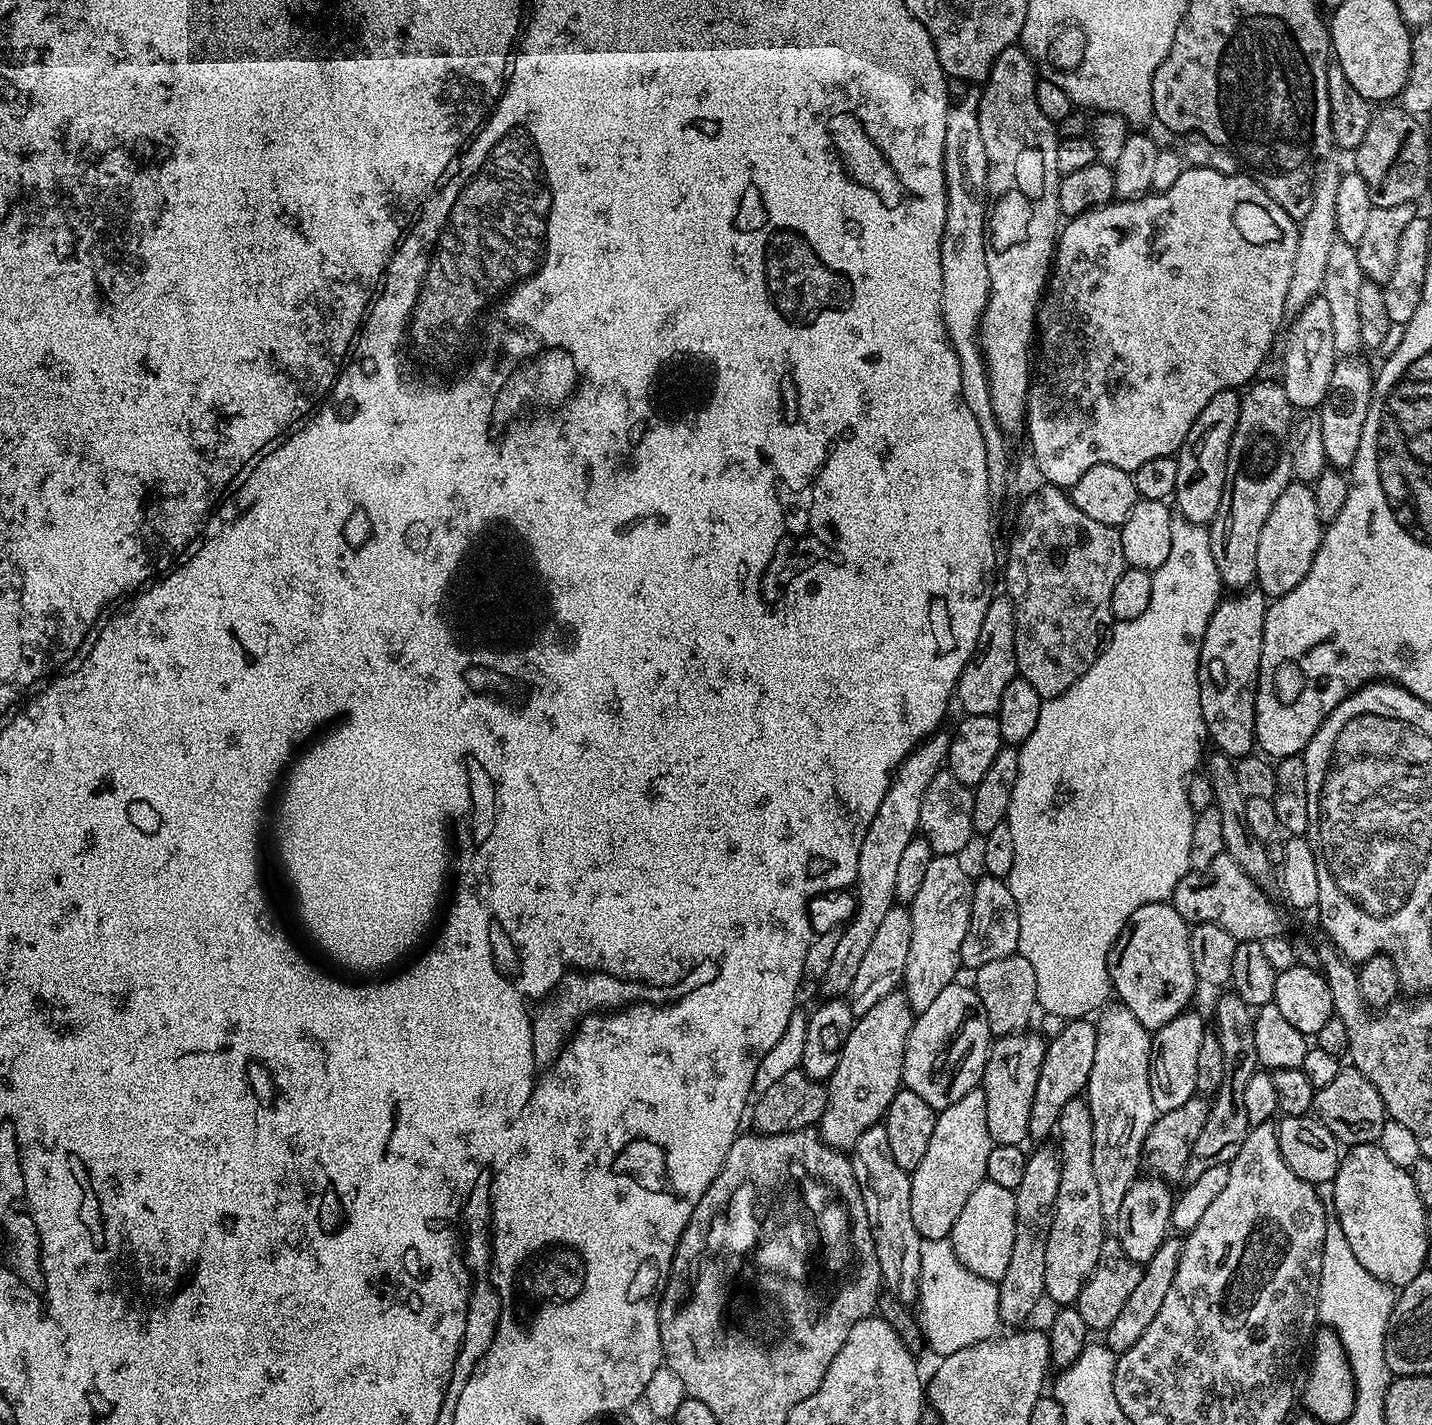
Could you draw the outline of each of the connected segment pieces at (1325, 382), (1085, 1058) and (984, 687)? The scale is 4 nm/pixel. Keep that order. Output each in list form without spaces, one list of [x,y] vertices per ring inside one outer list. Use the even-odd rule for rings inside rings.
[[[1323,294],[1313,298],[1287,325],[1283,340],[1284,377],[1282,377],[1282,383],[1286,390],[1286,398],[1292,403],[1293,409],[1319,409],[1326,398],[1326,390],[1330,390],[1330,374],[1334,374],[1334,366],[1338,359],[1334,346],[1330,309]]]
[[[1088,1018],[1067,1021],[1061,1033],[1047,1041],[1038,1086],[1034,1086],[1034,1106],[1030,1106],[1028,1134],[1033,1141],[1047,1141],[1047,1136],[1056,1132],[1056,1123],[1066,1102],[1077,1099],[1087,1089],[1090,1066],[1094,1064],[1095,1041],[1096,1025]]]
[[[997,595],[986,606],[986,618],[982,618],[982,630],[978,630],[978,642],[974,654],[966,662],[956,683],[955,703],[960,703],[970,716],[995,716],[1002,702],[1002,693],[1012,680],[1017,679],[1016,651],[1014,650],[1014,610],[1007,595]]]

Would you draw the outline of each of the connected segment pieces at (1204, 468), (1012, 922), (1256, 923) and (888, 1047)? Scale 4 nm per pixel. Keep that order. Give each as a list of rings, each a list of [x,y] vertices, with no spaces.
[[[1222,390],[1214,394],[1214,398],[1206,402],[1202,414],[1198,414],[1194,426],[1190,426],[1190,434],[1186,434],[1176,456],[1178,482],[1174,493],[1174,508],[1192,524],[1211,525],[1218,506],[1226,498],[1226,462],[1230,442],[1234,438],[1234,426],[1238,426],[1240,397],[1241,393],[1236,390]]]
[[[987,874],[981,877],[972,886],[972,913],[960,951],[960,963],[969,970],[1011,956],[1018,949],[1018,906],[1014,902],[1014,894],[1010,894],[1007,883],[1001,877]]]
[[[1223,855],[1214,858],[1209,868],[1189,871],[1188,875],[1178,882],[1171,903],[1187,920],[1189,925],[1213,924],[1222,926],[1236,941],[1265,940],[1271,936],[1281,935],[1280,912],[1276,904],[1263,892],[1264,888],[1252,880],[1242,870],[1234,858]]]
[[[900,990],[886,994],[866,1014],[855,1017],[838,1066],[826,1081],[828,1101],[818,1131],[831,1148],[852,1149],[870,1126],[883,1121],[890,1102],[902,1090],[906,1042],[913,1019],[910,1002]]]

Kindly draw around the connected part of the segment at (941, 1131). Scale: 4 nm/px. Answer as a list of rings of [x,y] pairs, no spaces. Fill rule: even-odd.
[[[977,1086],[970,1090],[970,1094],[962,1094],[958,1102],[939,1109],[926,1154],[922,1154],[922,1162],[918,1162],[910,1174],[910,1218],[914,1218],[914,1230],[918,1230],[921,1240],[946,1240],[951,1237],[954,1222],[958,1222],[962,1206],[966,1206],[966,1198],[970,1198],[970,1194],[974,1194],[974,1190],[986,1178],[986,1162],[989,1161],[992,1147],[990,1129],[986,1127],[986,1094],[983,1087]]]

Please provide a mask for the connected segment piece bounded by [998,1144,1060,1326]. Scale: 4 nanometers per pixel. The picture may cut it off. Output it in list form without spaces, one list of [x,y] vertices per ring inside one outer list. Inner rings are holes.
[[[1044,1144],[1033,1153],[1030,1152],[1027,1155],[1026,1164],[1024,1168],[1024,1176],[1022,1176],[1022,1182],[1018,1183],[1015,1190],[1016,1194],[1016,1229],[1014,1230],[1014,1251],[1010,1253],[1010,1266],[1006,1266],[1006,1274],[1002,1274],[1002,1278],[999,1280],[1000,1289],[998,1290],[998,1314],[1000,1315],[1001,1325],[1008,1326],[1008,1324],[1016,1324],[1012,1326],[1020,1326],[1025,1323],[1024,1319],[1039,1306],[1040,1300],[1045,1299],[1044,1295],[1044,1283],[1046,1282],[1046,1238],[1050,1234],[1050,1222],[1052,1221],[1052,1215],[1054,1214],[1054,1206],[1056,1205],[1056,1199],[1058,1198],[1058,1178],[1060,1177],[1060,1158],[1059,1153],[1050,1145]]]

